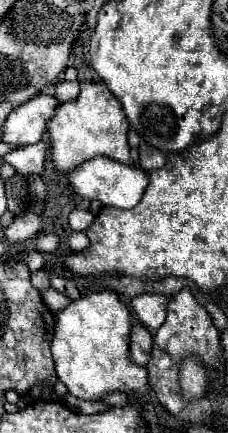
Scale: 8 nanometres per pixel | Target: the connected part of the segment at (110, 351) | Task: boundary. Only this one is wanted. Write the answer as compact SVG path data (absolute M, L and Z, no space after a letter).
M112 290L86 292L80 298L72 300L66 308L56 312L56 330L50 350L56 364L56 374L66 384L68 392L82 400L98 400L114 390L126 394L130 392L144 394L148 388L148 374L146 368L140 368L128 360L128 338L130 338L130 310Z

